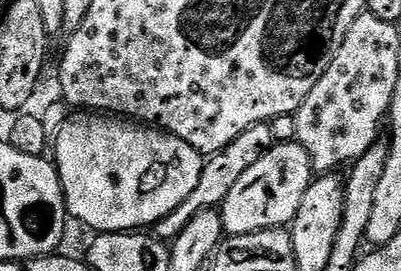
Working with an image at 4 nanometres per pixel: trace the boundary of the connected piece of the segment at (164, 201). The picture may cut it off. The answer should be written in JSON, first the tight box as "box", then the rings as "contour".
{"box":[51,110,203,233],"contour":[[[88,110],[69,115],[73,116],[67,117],[62,122],[61,129],[55,132],[51,152],[54,152],[52,155],[61,179],[68,215],[93,228],[94,233],[132,233],[134,230],[148,229],[175,211],[185,201],[187,194],[191,194],[191,190],[195,190],[195,186],[199,184],[203,163],[201,153],[171,133],[140,122],[130,122],[125,118],[114,118],[109,114]]]}

